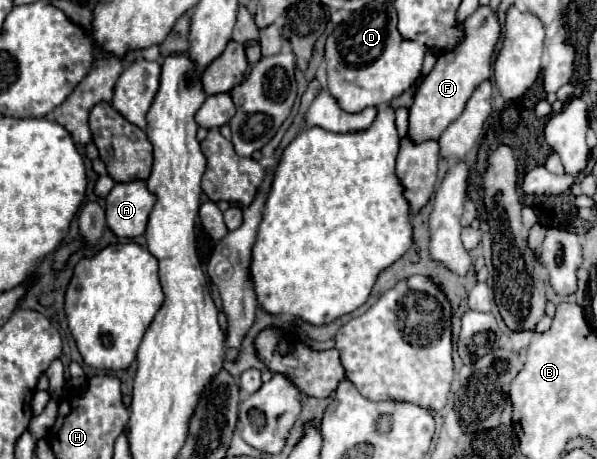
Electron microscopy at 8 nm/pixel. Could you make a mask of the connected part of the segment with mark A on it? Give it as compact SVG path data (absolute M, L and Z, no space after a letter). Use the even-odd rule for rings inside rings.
M146 181L116 183L106 197L106 223L118 237L138 237L146 231L148 215L156 203L156 195L146 187Z

